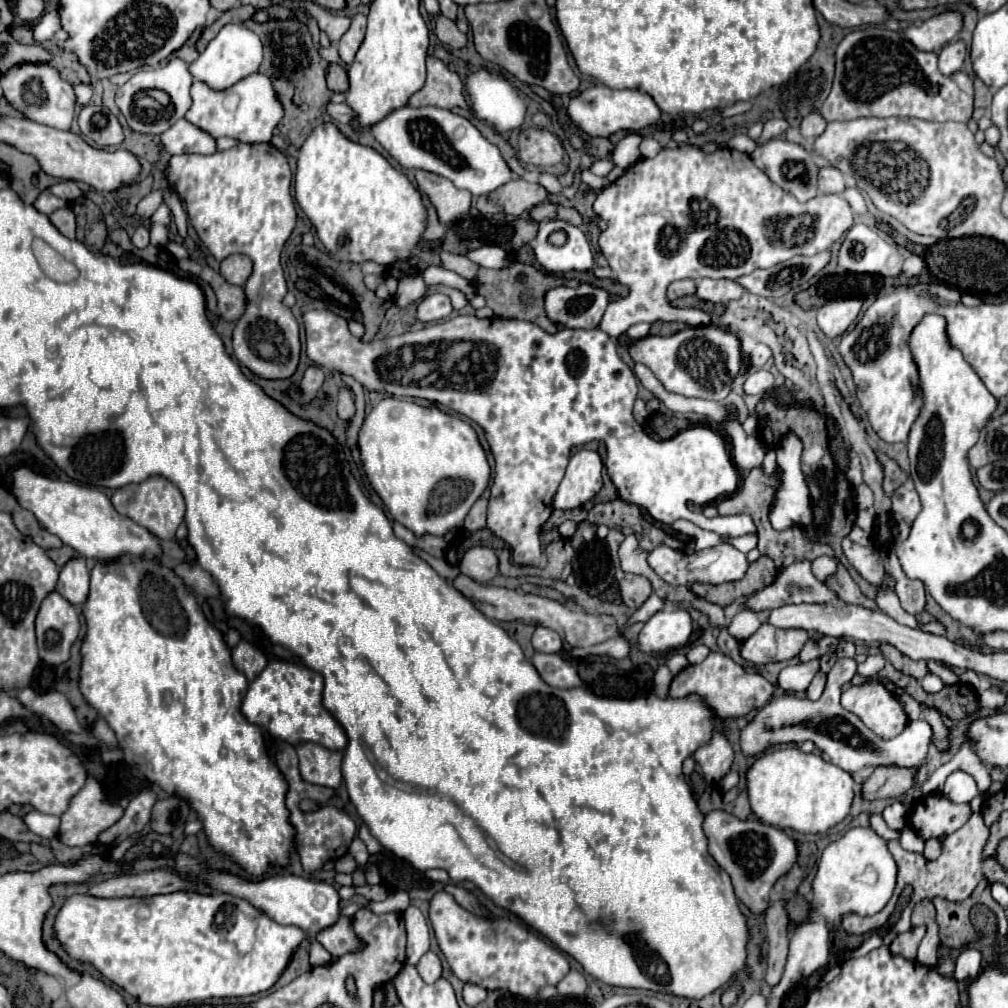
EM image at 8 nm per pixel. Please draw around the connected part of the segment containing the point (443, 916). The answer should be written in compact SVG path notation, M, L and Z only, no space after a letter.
M437 892L429 902L429 918L437 944L449 962L453 974L487 990L509 990L519 996L535 996L547 984L559 984L567 972L567 956L553 946L549 940L541 940L535 932L523 928L521 924L511 924L509 918L497 918L493 924L491 918L475 916L455 902L447 892Z

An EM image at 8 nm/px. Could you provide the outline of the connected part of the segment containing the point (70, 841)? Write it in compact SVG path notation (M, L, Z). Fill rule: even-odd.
M87 778L85 786L69 800L69 808L61 816L61 828L59 828L59 840L67 846L87 846L95 844L99 832L115 824L123 816L123 808L115 802L109 802L103 794L103 788L95 778Z

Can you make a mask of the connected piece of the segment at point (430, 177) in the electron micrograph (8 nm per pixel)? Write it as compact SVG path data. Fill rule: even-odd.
M417 170L415 172L419 190L429 196L433 206L437 208L439 220L449 222L453 216L467 212L471 204L471 194L467 190L459 190L449 182L447 178L441 178L439 174Z

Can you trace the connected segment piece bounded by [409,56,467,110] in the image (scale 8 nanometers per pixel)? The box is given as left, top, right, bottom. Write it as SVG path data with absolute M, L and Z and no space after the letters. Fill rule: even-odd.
M427 56L427 82L411 96L413 108L437 106L437 108L467 108L463 96L463 84L455 72L451 72L439 58Z

